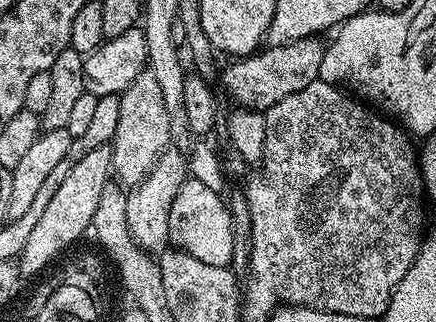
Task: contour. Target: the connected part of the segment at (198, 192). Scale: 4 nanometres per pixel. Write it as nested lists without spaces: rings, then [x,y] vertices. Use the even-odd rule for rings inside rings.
[[[186,178],[179,189],[169,214],[168,242],[178,251],[185,251],[191,257],[207,265],[229,267],[232,261],[232,221],[226,200],[198,179]]]

